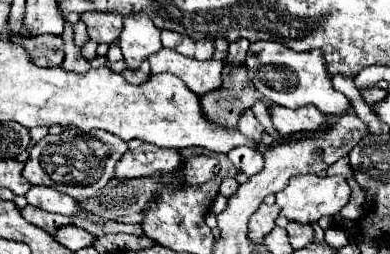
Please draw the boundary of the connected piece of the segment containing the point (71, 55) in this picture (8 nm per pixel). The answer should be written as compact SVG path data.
M67 24L65 26L65 32L63 32L63 40L65 40L65 60L61 64L63 70L69 70L69 72L87 72L89 62L83 58L81 54L81 48L77 48L73 44L73 26Z

